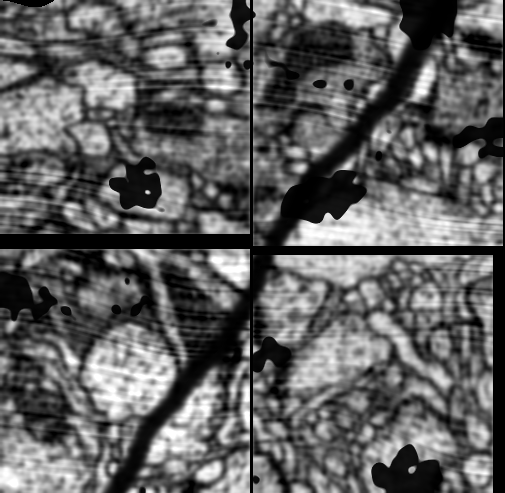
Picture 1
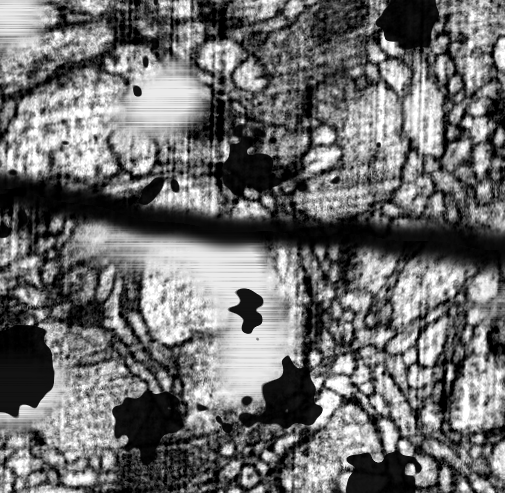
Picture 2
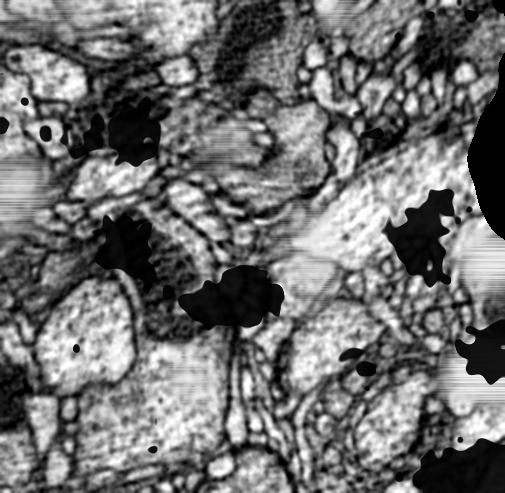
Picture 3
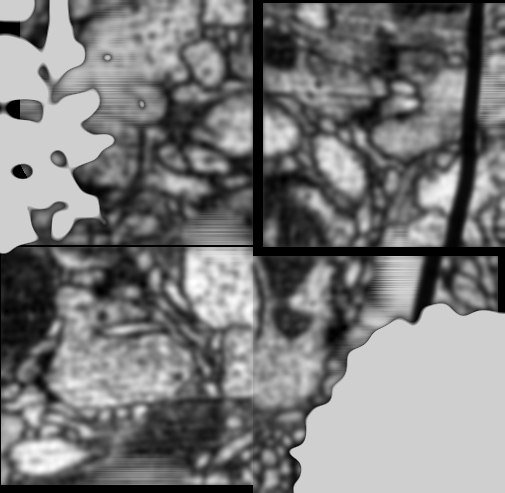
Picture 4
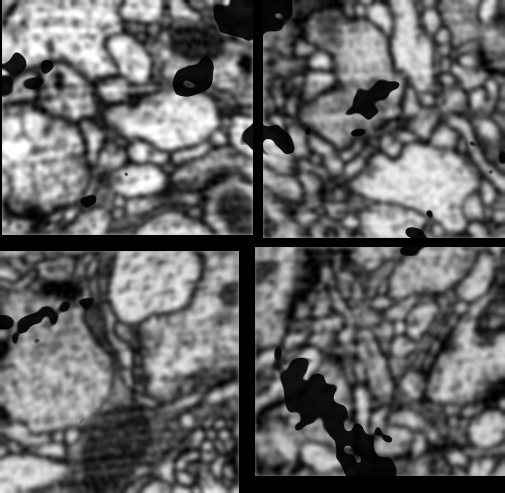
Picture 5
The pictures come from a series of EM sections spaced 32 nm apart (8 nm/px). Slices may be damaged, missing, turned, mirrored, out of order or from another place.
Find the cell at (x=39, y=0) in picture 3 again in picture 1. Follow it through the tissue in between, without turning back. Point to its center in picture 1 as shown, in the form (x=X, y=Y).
(x=101, y=20)

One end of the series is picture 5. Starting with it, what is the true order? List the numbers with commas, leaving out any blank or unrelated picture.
5, 2, 4, 1, 3

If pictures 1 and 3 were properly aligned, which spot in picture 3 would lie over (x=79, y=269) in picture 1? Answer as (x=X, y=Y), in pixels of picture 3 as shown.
(x=47, y=251)

